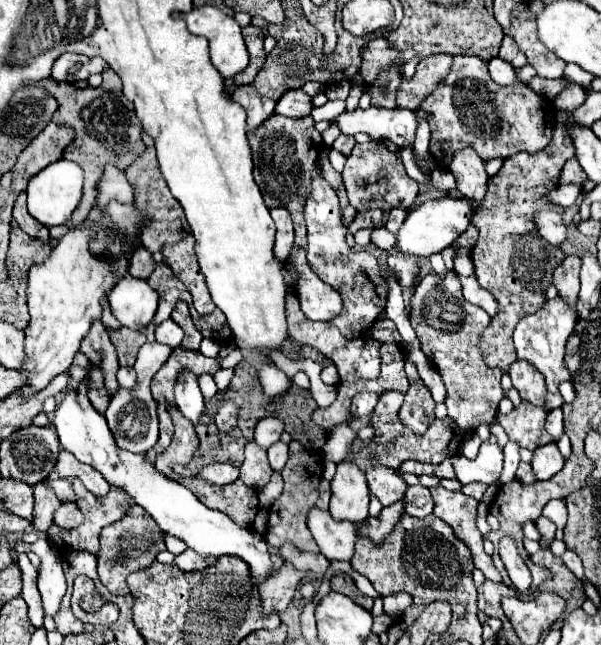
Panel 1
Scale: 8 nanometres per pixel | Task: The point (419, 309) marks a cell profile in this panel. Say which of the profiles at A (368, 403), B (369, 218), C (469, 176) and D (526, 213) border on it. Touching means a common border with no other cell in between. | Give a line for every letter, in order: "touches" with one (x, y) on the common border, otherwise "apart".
A: apart
B: apart
C: apart
D: touches (482, 352)

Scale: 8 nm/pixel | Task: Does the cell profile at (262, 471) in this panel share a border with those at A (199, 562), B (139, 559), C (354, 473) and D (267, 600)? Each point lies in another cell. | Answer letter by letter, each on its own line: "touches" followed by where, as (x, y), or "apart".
A: apart
B: apart
C: apart
D: apart

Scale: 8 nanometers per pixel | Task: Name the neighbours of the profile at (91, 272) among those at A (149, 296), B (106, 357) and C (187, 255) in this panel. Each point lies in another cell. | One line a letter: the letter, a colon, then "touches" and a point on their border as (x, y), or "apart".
A: touches (114, 285)
B: touches (88, 332)
C: apart

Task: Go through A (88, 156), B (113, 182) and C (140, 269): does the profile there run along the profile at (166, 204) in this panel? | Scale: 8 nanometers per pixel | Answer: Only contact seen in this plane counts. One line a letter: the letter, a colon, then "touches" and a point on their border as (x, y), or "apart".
A: touches (136, 158)
B: touches (133, 186)
C: touches (146, 248)

